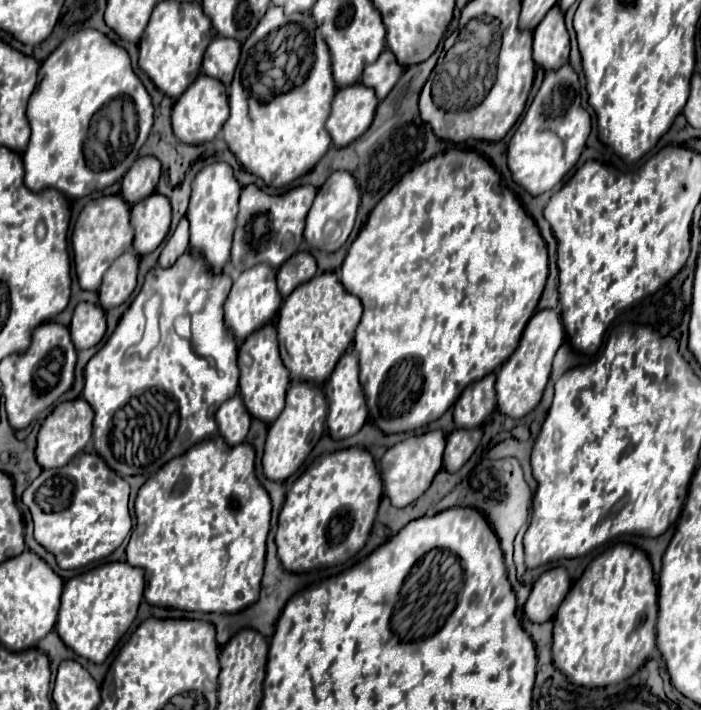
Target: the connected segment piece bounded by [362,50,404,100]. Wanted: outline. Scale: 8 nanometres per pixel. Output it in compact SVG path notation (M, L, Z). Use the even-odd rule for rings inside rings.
M384 50L380 54L380 58L370 64L364 74L362 74L362 84L372 86L376 90L378 100L382 100L398 82L400 74L404 72L404 68L400 68L400 64L396 64L396 56L392 56L392 52Z

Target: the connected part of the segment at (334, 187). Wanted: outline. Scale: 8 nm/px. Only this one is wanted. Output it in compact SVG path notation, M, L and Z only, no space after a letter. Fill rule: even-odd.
M336 170L328 176L328 180L320 186L314 204L308 212L306 218L306 228L304 228L304 240L322 252L336 252L346 238L350 236L356 220L356 210L360 204L360 192L356 186L356 180L350 172L346 170Z

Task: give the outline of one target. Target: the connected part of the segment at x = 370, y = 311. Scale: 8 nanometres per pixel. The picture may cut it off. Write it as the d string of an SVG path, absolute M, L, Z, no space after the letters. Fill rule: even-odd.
M450 148L446 154L432 156L424 164L404 174L404 178L370 212L364 228L360 230L360 234L356 236L344 258L342 276L340 276L344 288L354 296L358 296L364 306L364 314L354 336L354 352L358 354L360 360L360 384L366 392L370 418L376 422L376 426L386 434L406 432L426 426L428 422L438 420L456 402L460 392L470 382L496 370L516 350L528 318L536 312L546 278L548 278L548 250L536 222L532 220L532 216L528 216L528 212L518 202L518 198L506 186L502 186L500 174L492 168L492 164L484 156L476 152Z

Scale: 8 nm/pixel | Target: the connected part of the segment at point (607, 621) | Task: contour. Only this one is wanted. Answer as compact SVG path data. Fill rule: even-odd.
M616 544L610 550L606 550L604 554L600 554L598 558L594 558L588 568L584 570L584 574L572 584L568 596L564 598L564 604L560 604L560 612L556 612L554 616L554 646L552 646L552 656L554 656L554 666L572 682L572 684L580 684L580 686L588 686L588 688L596 688L596 686L608 686L608 684L618 684L622 680L626 680L628 676L632 676L648 658L650 652L656 646L656 614L658 614L658 588L654 584L654 572L652 572L652 564L650 558L644 550L632 546L632 544Z

